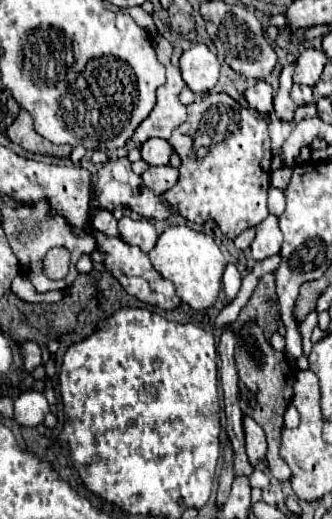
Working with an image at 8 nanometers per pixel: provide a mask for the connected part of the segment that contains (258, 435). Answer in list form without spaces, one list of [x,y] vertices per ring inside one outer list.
[[[244,417],[244,435],[246,435],[246,453],[248,453],[248,461],[252,467],[256,467],[260,461],[264,461],[266,457],[266,437],[264,437],[264,431],[262,427],[250,419],[250,417]]]

